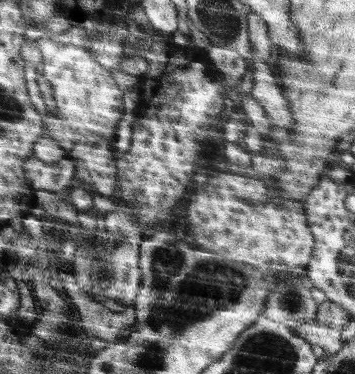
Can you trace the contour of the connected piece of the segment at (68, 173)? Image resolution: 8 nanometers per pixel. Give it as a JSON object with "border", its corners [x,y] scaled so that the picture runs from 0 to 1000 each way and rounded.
{"border":[[[87,422],[76,433],[76,476],[82,476],[87,497],[99,497],[104,508],[172,513],[172,508],[194,503],[211,476],[211,433],[183,422],[144,444],[110,422]]]}

